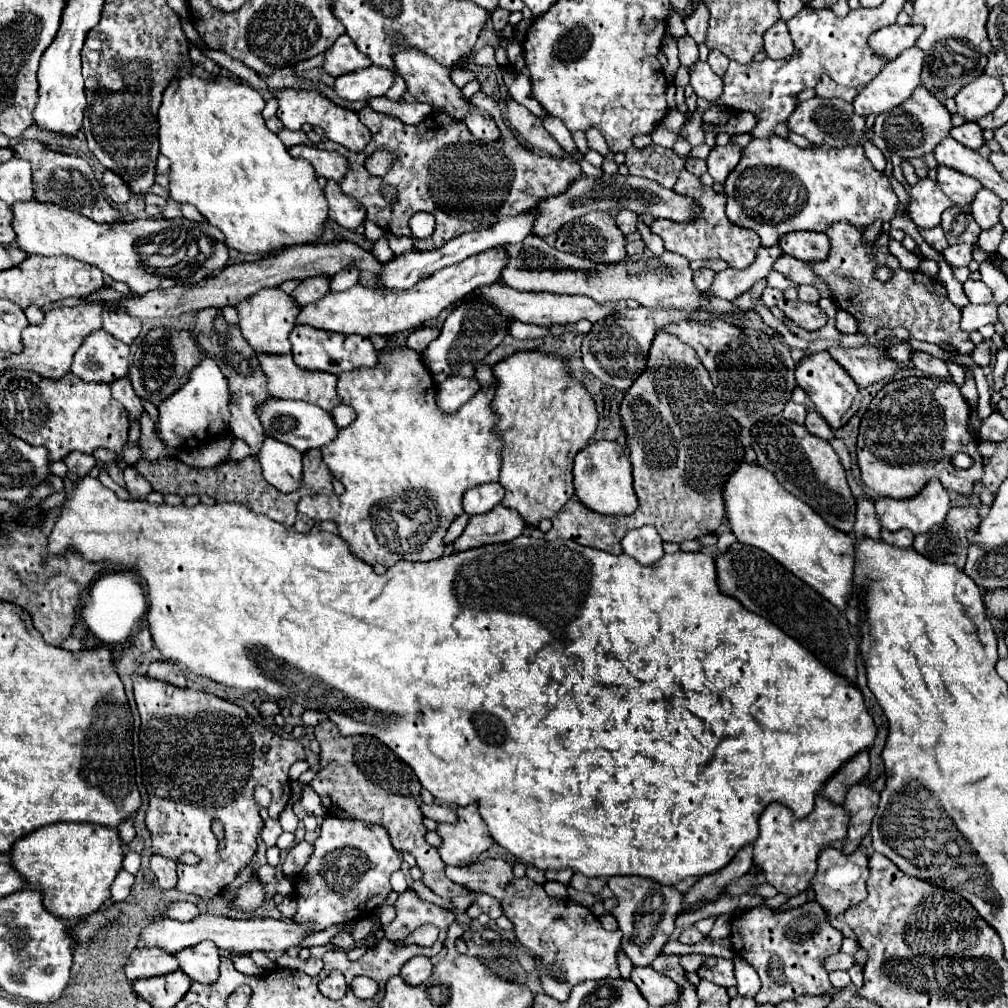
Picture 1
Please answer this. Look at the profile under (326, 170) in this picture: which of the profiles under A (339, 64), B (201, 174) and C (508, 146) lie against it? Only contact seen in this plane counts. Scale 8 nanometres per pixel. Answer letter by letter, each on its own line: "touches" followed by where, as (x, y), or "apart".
A: apart
B: touches (304, 159)
C: touches (347, 165)

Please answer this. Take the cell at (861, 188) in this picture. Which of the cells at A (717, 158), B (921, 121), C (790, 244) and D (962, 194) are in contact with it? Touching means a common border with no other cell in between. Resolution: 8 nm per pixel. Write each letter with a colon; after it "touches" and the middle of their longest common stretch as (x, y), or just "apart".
A: touches (734, 166)
B: apart
C: touches (800, 231)
D: apart

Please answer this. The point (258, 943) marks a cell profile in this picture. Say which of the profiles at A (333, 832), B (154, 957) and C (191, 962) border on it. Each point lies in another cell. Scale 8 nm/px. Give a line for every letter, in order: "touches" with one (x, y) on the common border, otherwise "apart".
A: touches (304, 922)
B: touches (158, 947)
C: touches (199, 943)

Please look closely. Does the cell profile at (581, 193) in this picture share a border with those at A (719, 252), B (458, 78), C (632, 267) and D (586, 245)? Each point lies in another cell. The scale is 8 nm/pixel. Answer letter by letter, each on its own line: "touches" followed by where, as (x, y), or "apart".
A: touches (677, 221)
B: apart
C: touches (537, 235)
D: touches (580, 216)

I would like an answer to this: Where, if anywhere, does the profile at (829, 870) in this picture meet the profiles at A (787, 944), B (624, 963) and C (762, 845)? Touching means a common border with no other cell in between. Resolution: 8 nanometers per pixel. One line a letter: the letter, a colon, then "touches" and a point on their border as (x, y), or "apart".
A: touches (822, 907)
B: apart
C: touches (816, 863)

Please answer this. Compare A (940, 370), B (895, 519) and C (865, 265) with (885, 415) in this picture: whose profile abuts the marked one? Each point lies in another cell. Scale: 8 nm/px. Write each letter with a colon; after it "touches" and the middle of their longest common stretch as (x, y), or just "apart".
A: touches (931, 377)
B: touches (917, 493)
C: apart

